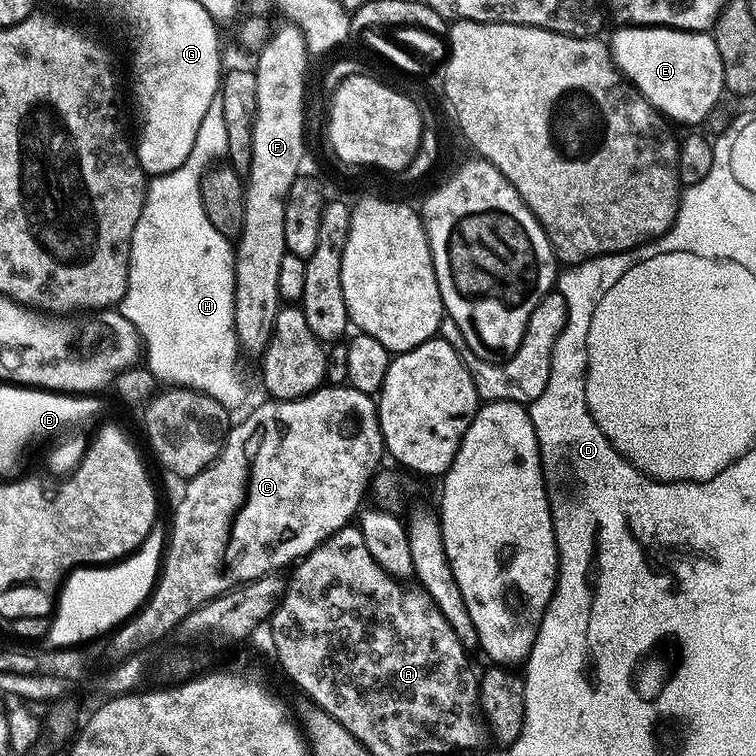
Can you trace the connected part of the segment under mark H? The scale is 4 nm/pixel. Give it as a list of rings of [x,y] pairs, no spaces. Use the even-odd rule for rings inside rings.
[[[218,98],[210,102],[206,118],[202,118],[202,126],[198,126],[198,138],[194,138],[194,150],[190,150],[190,158],[186,158],[178,170],[148,180],[148,193],[138,224],[134,226],[132,249],[128,255],[128,289],[118,305],[118,311],[135,326],[146,353],[146,366],[156,375],[157,381],[164,383],[165,380],[168,386],[205,392],[224,408],[235,410],[244,400],[244,388],[236,377],[236,257],[229,237],[210,226],[200,193],[200,183],[205,173],[228,155],[226,121],[222,115],[222,102]]]

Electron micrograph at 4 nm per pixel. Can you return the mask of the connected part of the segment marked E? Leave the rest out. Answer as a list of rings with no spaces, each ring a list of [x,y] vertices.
[[[620,26],[617,27],[617,32],[613,34],[610,39],[610,47],[612,49],[613,61],[622,73],[623,79],[631,83],[633,88],[639,90],[644,95],[648,103],[654,105],[660,111],[660,115],[667,118],[669,121],[680,124],[692,124],[688,126],[700,126],[704,119],[711,114],[716,108],[716,103],[720,100],[720,95],[725,95],[726,89],[724,87],[724,71],[722,70],[722,58],[718,54],[718,46],[716,39],[708,32],[683,32],[680,28],[650,28],[647,26]]]

